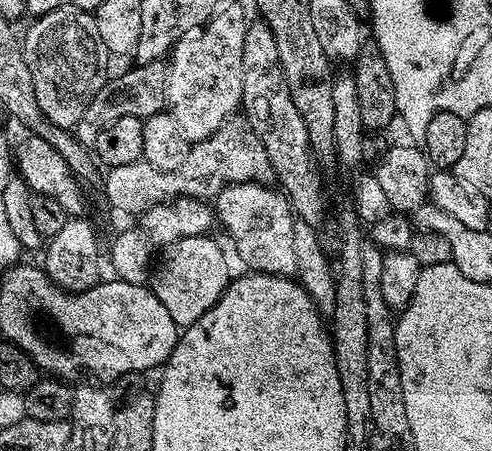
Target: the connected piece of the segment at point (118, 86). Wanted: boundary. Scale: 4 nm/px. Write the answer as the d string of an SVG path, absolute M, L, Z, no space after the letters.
M163 61L142 62L133 67L133 70L118 75L116 79L113 77L105 81L104 86L98 88L98 96L94 96L90 104L86 104L86 112L82 112L82 116L76 121L74 127L74 135L78 141L87 144L95 143L98 132L114 124L114 120L122 120L122 116L146 119L165 109L168 74L165 63Z

